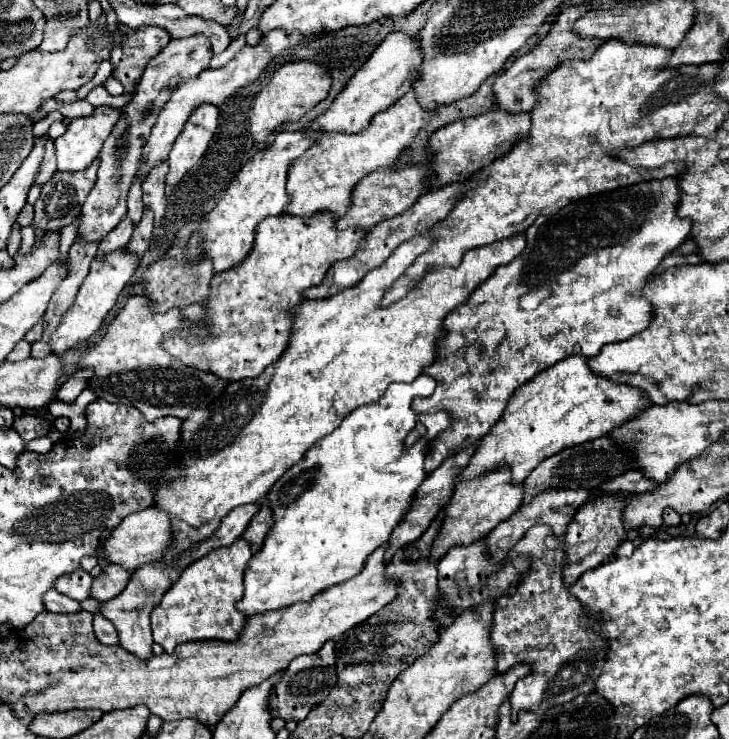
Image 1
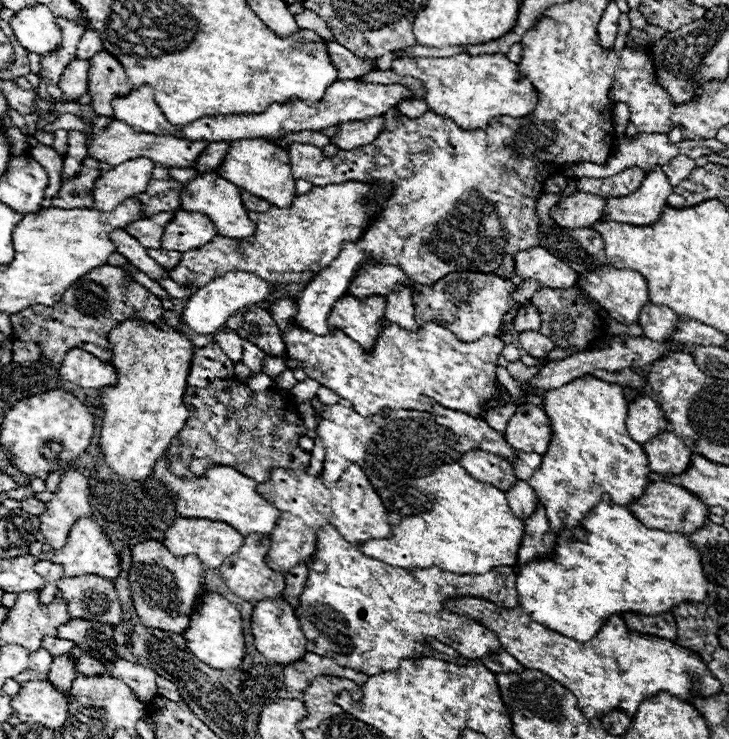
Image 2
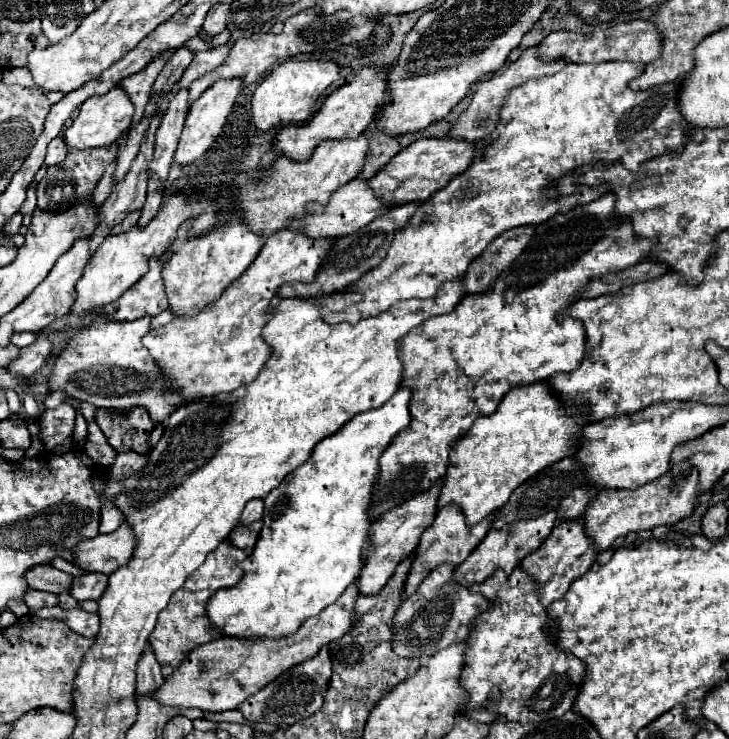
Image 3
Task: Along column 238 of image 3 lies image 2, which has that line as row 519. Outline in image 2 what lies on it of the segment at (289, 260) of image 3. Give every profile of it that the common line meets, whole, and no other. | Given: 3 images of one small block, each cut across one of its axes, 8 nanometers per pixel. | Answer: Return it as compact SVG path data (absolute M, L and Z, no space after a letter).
M350 464L344 476L340 476L332 488L326 488L320 476L310 476L306 470L274 468L270 472L270 480L258 484L256 492L280 510L280 518L270 532L270 550L266 554L266 564L278 572L288 572L296 564L308 562L316 550L316 530L324 524L334 526L348 542L354 544L390 536L390 524L382 500L358 464Z

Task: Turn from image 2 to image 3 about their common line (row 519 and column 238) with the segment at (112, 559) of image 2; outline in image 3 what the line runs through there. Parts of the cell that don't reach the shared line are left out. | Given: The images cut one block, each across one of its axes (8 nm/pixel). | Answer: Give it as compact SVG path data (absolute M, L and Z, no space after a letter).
M220 80L218 84L210 86L188 110L188 116L186 116L186 122L184 122L184 130L182 130L182 136L180 136L180 144L178 144L178 150L174 154L174 162L178 166L186 166L186 164L192 164L196 158L200 158L210 146L212 142L216 140L216 136L220 134L228 114L232 112L232 106L234 106L234 100L238 96L238 88L240 88L240 80Z

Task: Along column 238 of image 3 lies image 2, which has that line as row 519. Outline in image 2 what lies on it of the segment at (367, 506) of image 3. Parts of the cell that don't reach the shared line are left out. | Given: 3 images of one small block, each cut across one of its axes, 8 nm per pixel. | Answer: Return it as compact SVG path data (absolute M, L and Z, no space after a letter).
M606 494L580 526L586 532L584 542L560 532L550 558L532 560L516 574L520 608L538 624L586 642L612 614L656 614L672 610L682 600L704 600L706 578L700 568L700 552L688 544L684 534L646 528L628 508L614 504Z

